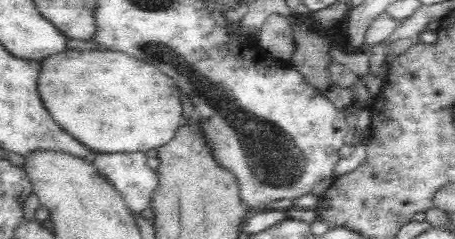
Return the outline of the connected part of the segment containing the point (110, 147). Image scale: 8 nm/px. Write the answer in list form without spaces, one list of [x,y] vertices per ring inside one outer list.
[[[65,47],[39,59],[36,89],[53,120],[93,155],[145,152],[172,140],[177,127],[183,121],[183,105],[177,96],[175,81],[171,78],[151,63],[147,64],[118,50],[79,50]]]

